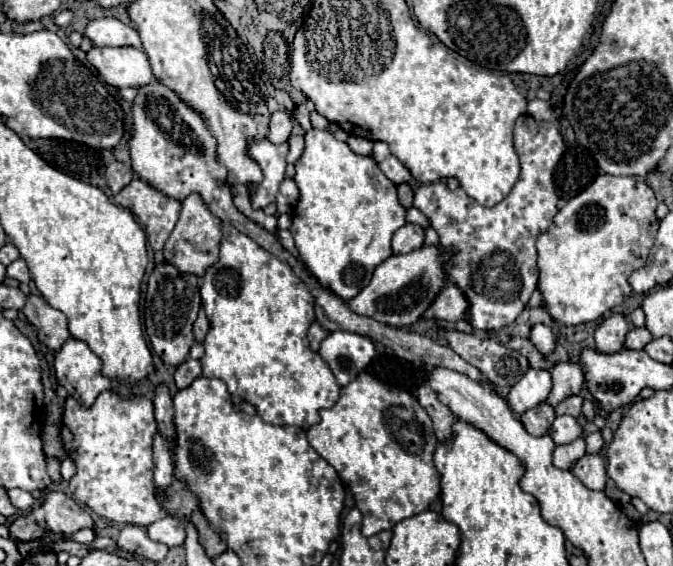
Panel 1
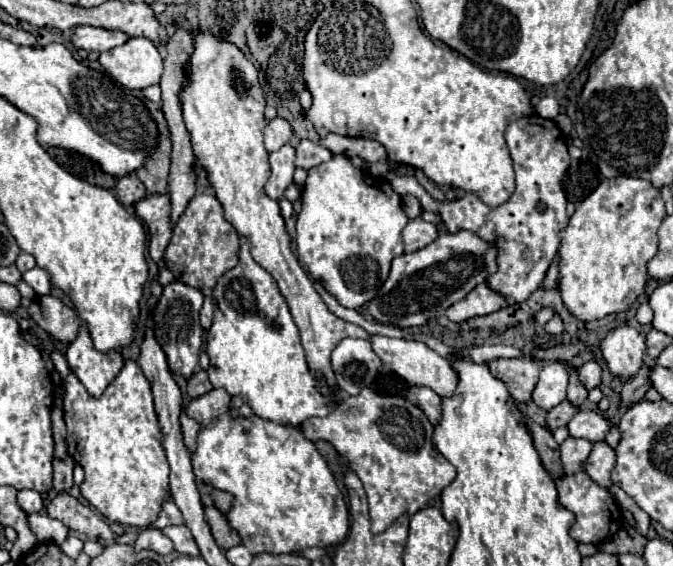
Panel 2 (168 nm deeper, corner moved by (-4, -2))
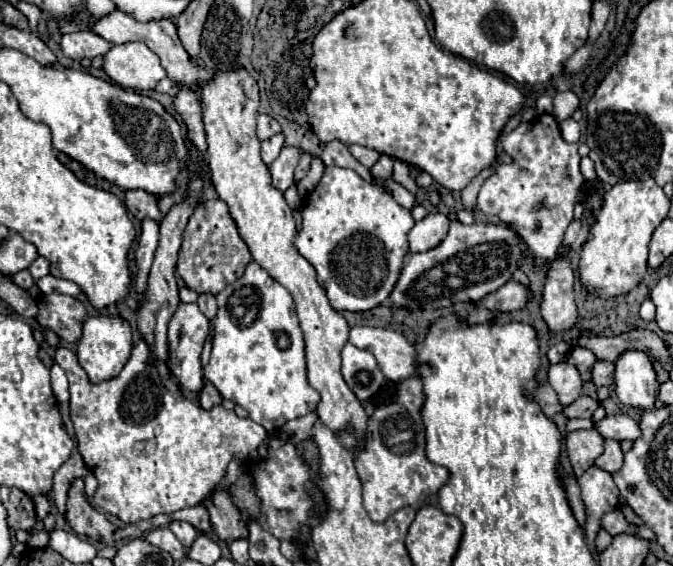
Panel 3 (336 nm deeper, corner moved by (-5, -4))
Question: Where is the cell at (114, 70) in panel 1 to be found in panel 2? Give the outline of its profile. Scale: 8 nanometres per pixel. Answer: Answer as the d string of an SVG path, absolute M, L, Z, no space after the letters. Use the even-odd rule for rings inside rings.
M132 37L124 45L100 55L102 67L124 87L144 89L162 77L162 57L146 37Z

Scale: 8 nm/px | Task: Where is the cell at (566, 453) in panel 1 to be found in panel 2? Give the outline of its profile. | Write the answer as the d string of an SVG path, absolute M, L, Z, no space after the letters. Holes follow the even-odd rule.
M568 437L562 445L560 445L560 453L562 453L562 465L566 475L574 475L578 471L584 471L584 463L588 459L592 451L592 443L588 439L574 439Z

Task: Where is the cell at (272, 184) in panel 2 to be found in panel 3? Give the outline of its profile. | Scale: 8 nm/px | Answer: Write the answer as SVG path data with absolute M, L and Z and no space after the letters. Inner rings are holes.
M283 147L281 155L269 165L269 173L273 177L273 187L279 191L289 189L295 179L293 179L293 171L297 167L299 161L299 149L297 147Z

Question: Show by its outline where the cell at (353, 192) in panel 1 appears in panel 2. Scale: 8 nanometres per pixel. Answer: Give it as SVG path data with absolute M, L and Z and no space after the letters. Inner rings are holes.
M336 155L328 163L316 165L308 171L308 179L302 193L302 209L296 221L296 251L300 263L308 273L322 283L322 287L338 299L340 305L348 309L358 309L366 305L378 289L384 285L390 273L390 261L396 255L404 253L402 229L408 223L408 217L402 209L402 199L392 191L386 181L372 179L364 171L356 169L344 155Z

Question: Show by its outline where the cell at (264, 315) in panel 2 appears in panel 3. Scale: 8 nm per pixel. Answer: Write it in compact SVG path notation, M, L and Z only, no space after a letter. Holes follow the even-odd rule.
M251 261L245 273L217 295L217 317L213 321L213 349L205 367L205 379L211 381L223 399L231 399L245 407L249 417L263 425L269 433L279 431L287 421L313 413L319 405L319 393L309 387L305 375L305 347L303 333L295 315L291 293L269 277L269 273Z

